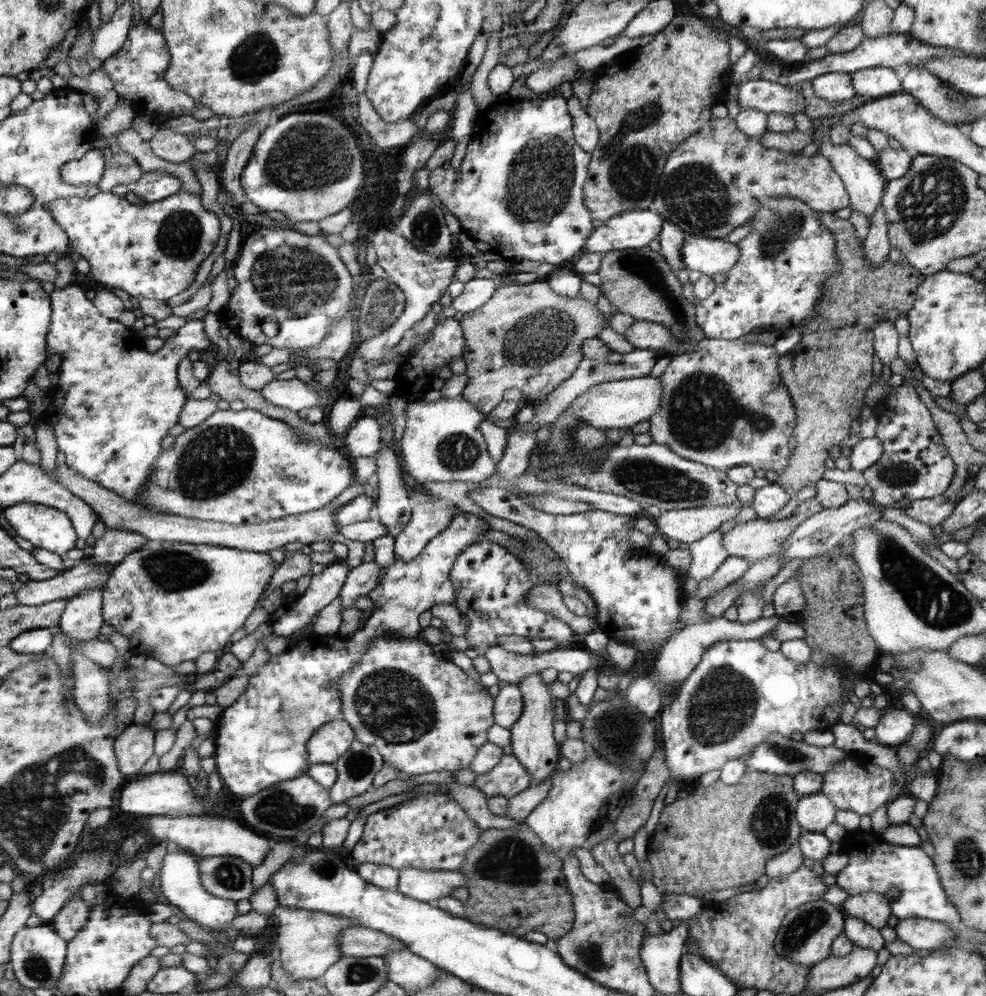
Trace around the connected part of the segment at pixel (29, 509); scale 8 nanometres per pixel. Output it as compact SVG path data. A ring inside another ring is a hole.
M20 503L5 510L5 516L18 536L36 548L62 556L76 548L78 533L71 517L45 504Z

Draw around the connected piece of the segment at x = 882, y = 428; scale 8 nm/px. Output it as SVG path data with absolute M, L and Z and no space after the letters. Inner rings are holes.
M900 385L886 399L878 402L880 424L876 438L880 438L884 451L880 460L864 471L872 492L872 502L890 508L902 508L913 500L938 497L950 486L955 464L932 418L928 405L920 398L916 387ZM888 416L888 422L884 422Z

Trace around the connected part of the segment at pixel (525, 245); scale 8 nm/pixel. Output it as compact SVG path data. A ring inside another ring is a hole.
M561 94L538 98L537 100L498 99L492 106L487 106L482 112L477 114L471 140L467 145L466 156L462 160L459 170L456 171L452 167L439 167L435 170L430 170L430 177L428 177L430 191L460 221L462 230L474 241L488 243L492 247L491 250L496 251L500 256L513 263L519 263L522 260L536 260L536 262L548 262L548 264L560 267L560 264L565 260L570 260L574 254L584 250L587 241L592 233L595 232L591 210L586 206L586 196L583 193L584 184L590 178L588 176L588 164L591 162L591 153L576 144L574 128L574 120L568 108L567 99Z

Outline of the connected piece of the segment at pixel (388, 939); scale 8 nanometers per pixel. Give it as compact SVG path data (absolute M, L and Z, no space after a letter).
M358 925L344 929L339 934L339 945L343 956L361 957L384 957L391 952L407 948L403 941L388 933Z

